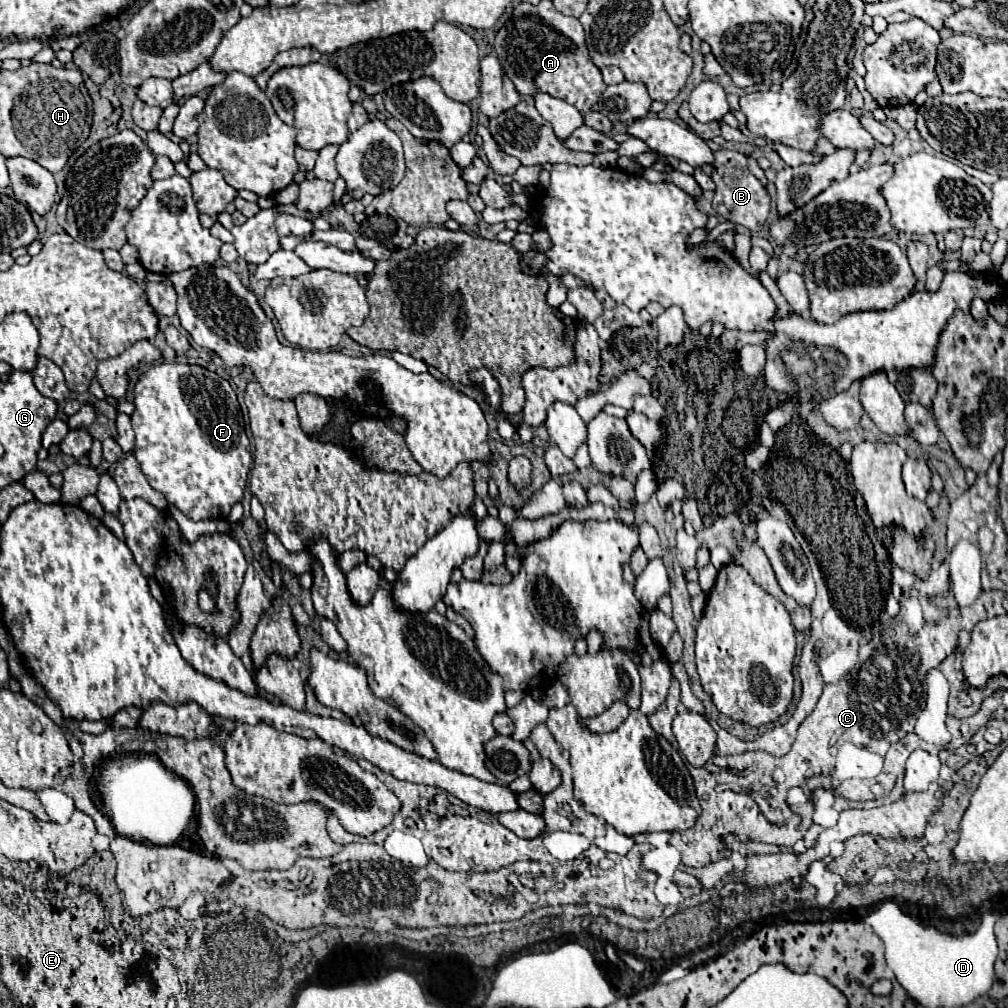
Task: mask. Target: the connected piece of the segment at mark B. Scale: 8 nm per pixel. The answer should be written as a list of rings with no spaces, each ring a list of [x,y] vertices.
[[[719,149],[715,151],[715,163],[713,163],[713,183],[715,187],[715,195],[713,195],[713,209],[725,217],[731,223],[743,225],[751,231],[761,231],[761,227],[765,225],[767,217],[769,217],[769,193],[765,189],[765,185],[747,169],[747,157],[739,151],[729,151],[729,149]]]

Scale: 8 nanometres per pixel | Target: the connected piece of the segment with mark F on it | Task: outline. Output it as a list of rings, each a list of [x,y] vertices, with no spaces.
[[[159,363],[153,365],[147,373],[143,373],[135,383],[133,405],[135,405],[135,411],[131,415],[135,431],[133,453],[149,485],[161,491],[165,499],[173,503],[191,521],[227,519],[231,507],[243,497],[247,475],[253,463],[239,401],[229,381],[199,365]]]

